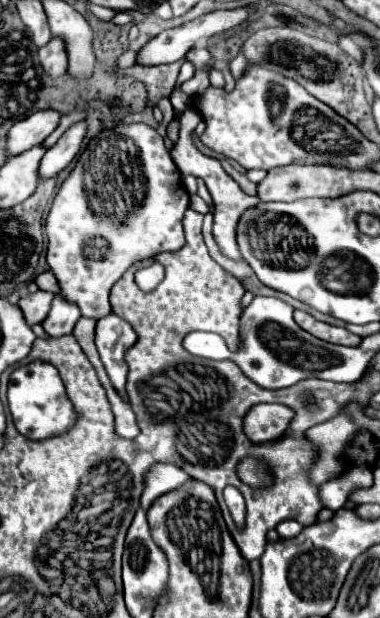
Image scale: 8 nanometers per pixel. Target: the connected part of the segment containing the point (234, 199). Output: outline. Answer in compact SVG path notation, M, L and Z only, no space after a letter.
M192 108L186 110L180 116L180 138L174 144L174 148L170 150L170 154L172 154L172 160L174 160L174 164L178 166L178 170L182 174L192 174L192 176L202 178L206 182L206 188L208 188L208 192L214 198L214 230L212 232L214 232L216 244L220 246L224 256L246 264L246 260L242 260L242 254L238 252L238 242L234 240L234 232L238 230L238 220L242 218L242 212L246 212L246 208L254 208L254 204L258 204L260 200L258 200L258 196L248 196L246 192L242 192L242 188L224 172L224 168L220 166L218 160L208 158L208 156L198 152L198 148L192 142L192 132L198 126L200 120L202 120L202 116L196 110L192 110Z

